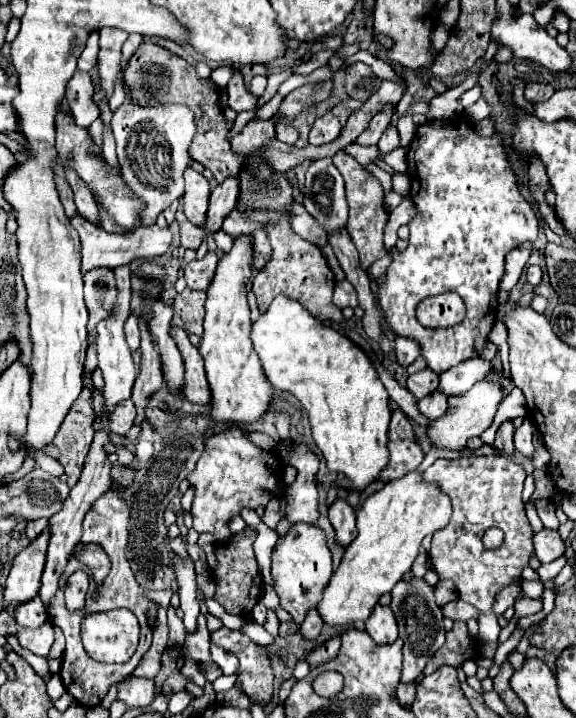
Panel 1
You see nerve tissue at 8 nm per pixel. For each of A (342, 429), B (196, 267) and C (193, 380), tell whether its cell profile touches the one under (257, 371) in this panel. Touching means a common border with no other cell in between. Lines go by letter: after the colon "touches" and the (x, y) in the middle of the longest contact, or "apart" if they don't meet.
A: touches (259, 359)
B: touches (214, 273)
C: touches (205, 374)

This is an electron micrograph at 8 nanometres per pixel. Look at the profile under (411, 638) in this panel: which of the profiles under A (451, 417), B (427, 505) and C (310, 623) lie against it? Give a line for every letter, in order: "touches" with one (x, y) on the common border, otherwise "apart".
A: apart
B: touches (395, 584)
C: apart

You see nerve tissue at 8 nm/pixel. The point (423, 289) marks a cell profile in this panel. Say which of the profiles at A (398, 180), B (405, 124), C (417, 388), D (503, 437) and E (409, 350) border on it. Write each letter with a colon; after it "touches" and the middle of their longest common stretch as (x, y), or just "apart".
A: touches (410, 183)
B: touches (413, 138)
C: touches (432, 371)
D: apart
E: touches (413, 341)

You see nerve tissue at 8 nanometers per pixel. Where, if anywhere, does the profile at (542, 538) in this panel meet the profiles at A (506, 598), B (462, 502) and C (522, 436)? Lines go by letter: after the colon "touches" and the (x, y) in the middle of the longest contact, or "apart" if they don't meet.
A: apart
B: touches (533, 544)
C: apart

